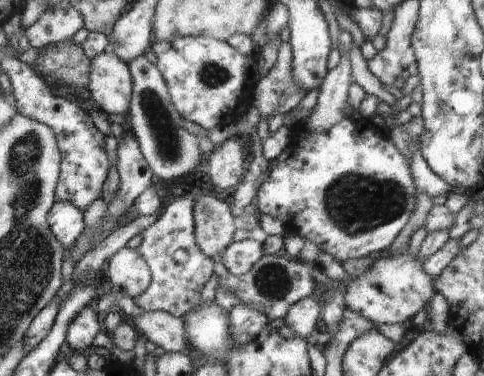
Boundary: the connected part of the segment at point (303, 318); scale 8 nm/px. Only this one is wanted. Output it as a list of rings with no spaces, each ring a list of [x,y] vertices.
[[[304,297],[295,302],[283,318],[300,338],[307,339],[317,327],[320,318],[320,306],[311,297]]]

